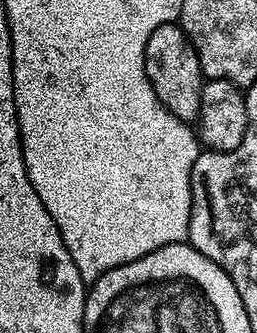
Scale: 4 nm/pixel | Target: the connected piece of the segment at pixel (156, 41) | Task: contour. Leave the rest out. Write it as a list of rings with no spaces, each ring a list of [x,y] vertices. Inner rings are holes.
[[[177,23],[156,26],[156,30],[152,30],[152,38],[148,38],[148,46],[144,50],[144,66],[152,82],[152,90],[156,90],[166,109],[181,120],[197,121],[204,83],[202,67],[200,58],[196,58],[196,50]]]

